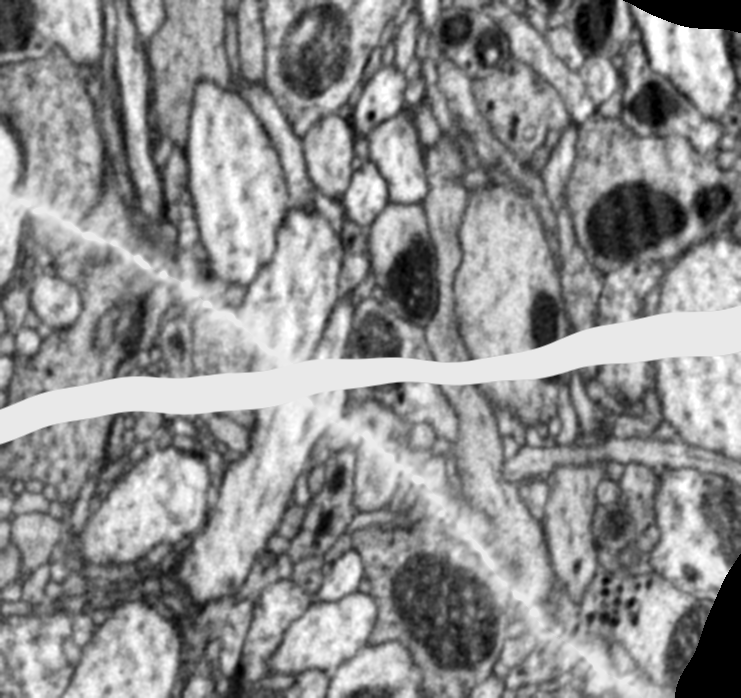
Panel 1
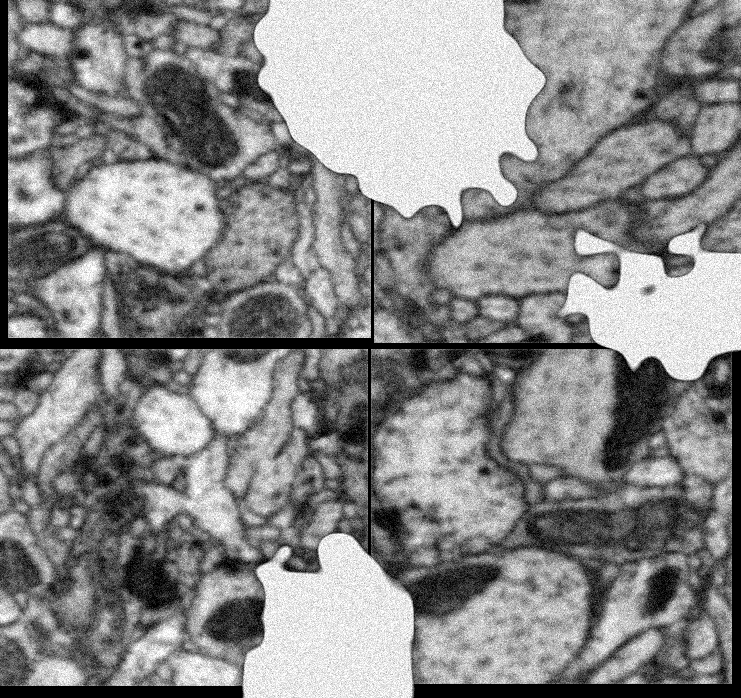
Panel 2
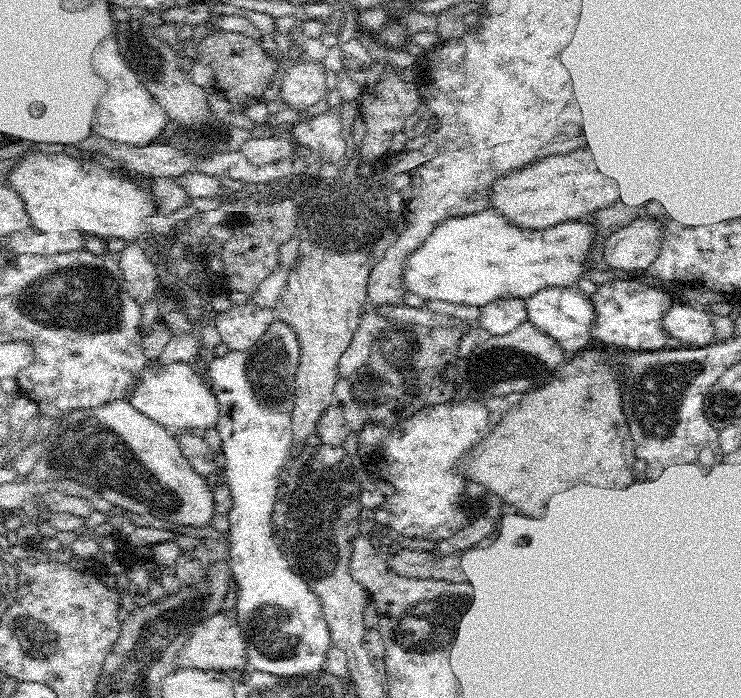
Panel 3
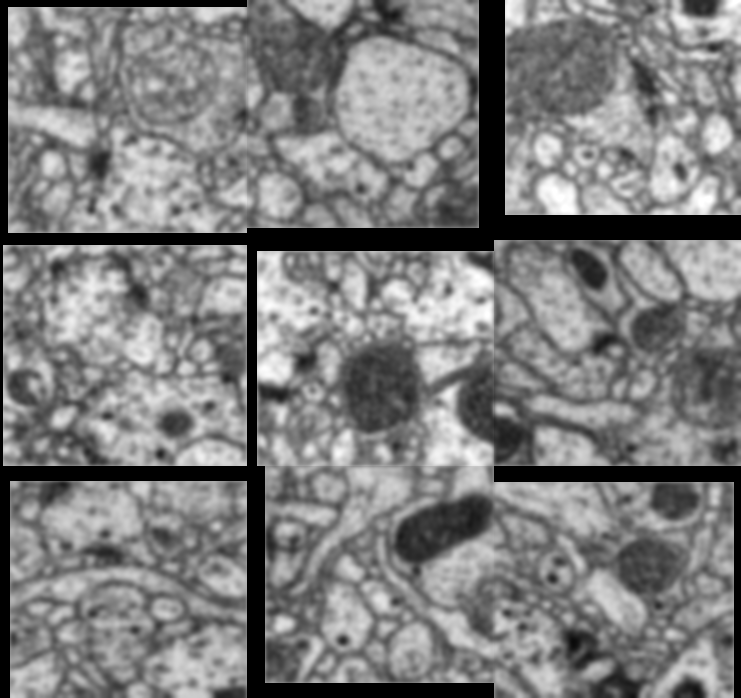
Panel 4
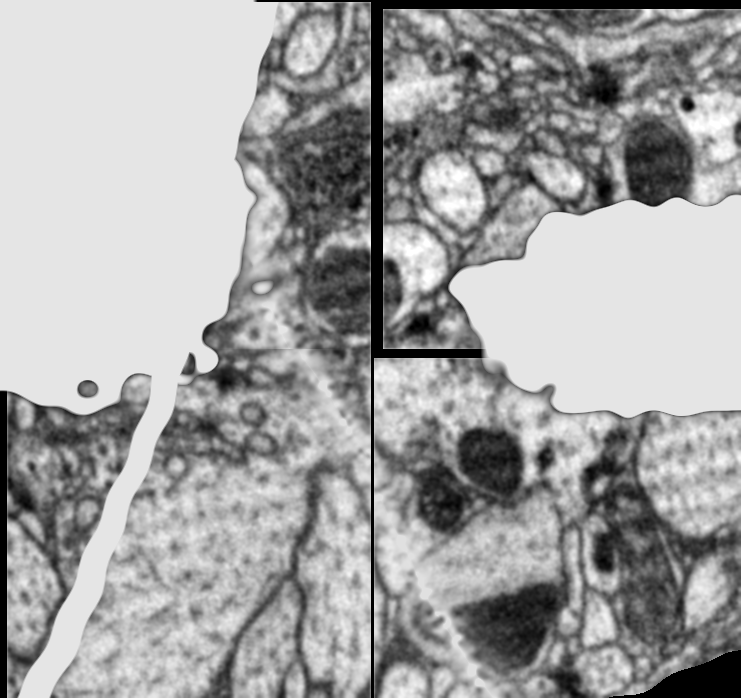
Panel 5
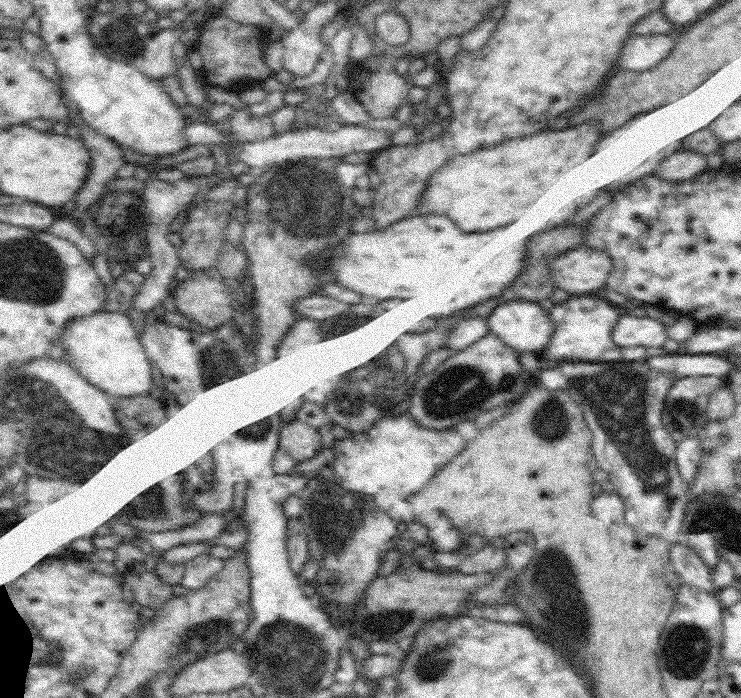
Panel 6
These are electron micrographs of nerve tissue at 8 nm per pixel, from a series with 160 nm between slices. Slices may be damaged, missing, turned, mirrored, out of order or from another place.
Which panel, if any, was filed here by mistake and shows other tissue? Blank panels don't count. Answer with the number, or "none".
4

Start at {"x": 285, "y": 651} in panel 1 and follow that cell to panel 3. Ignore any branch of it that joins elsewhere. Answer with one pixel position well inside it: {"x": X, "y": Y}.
{"x": 172, "y": 392}

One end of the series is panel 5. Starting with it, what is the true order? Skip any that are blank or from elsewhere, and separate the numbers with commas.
5, 2, 3, 6, 1

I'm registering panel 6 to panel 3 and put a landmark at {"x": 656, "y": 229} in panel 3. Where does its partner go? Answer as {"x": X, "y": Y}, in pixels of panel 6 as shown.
{"x": 632, "y": 246}

